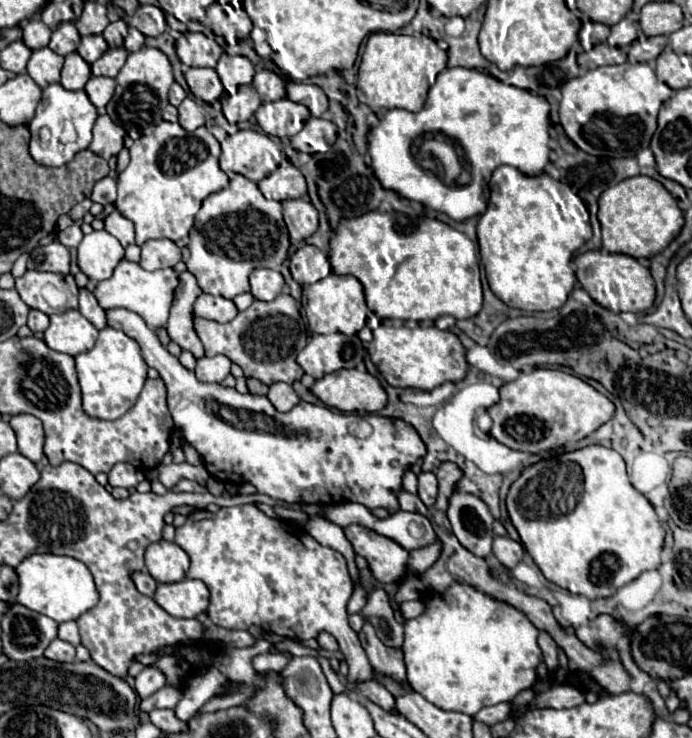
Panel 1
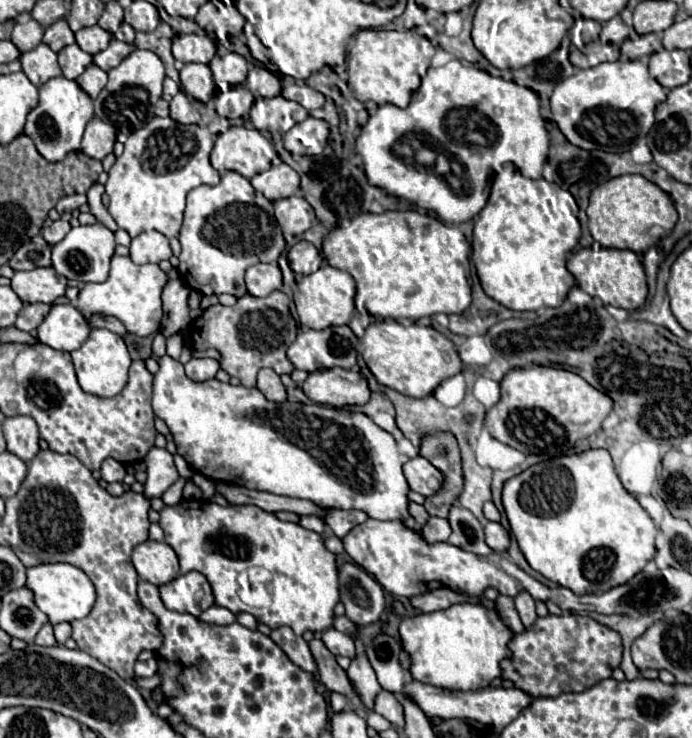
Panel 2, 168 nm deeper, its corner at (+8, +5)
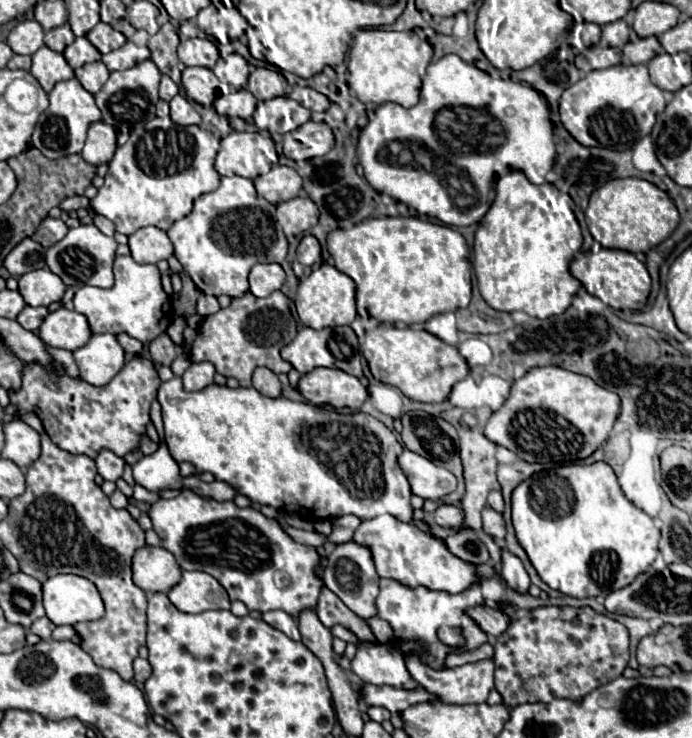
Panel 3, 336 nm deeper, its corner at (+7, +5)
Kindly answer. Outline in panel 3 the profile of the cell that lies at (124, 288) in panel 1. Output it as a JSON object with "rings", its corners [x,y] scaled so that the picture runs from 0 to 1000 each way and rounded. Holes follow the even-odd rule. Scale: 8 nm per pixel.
{"rings":[[[182,346],[168,348],[165,373],[168,383],[159,392],[139,392],[130,386],[110,392],[107,419],[127,430],[133,451],[162,451],[162,454],[185,451],[188,457],[205,465],[223,462],[231,451],[243,446],[243,440],[251,432],[249,408],[243,408],[243,400],[234,392],[228,362],[202,359],[191,351],[191,346]]]}

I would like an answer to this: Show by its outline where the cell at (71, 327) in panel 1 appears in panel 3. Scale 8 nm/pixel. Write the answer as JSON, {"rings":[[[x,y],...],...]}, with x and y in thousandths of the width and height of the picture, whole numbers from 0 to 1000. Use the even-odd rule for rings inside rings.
{"rings":[[[92,416],[72,424],[55,446],[55,457],[69,470],[87,470],[98,476],[110,476],[113,470],[124,467],[130,454],[133,449],[127,443],[127,432]]]}

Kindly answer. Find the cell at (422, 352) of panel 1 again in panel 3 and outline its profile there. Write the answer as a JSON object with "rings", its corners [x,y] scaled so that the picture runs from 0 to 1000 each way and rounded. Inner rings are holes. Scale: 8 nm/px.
{"rings":[[[543,443],[529,451],[523,481],[532,489],[538,508],[561,522],[575,524],[590,541],[613,546],[639,546],[647,541],[656,519],[676,511],[679,500],[673,486],[659,470],[639,465],[639,459],[618,449],[575,446],[575,443]]]}

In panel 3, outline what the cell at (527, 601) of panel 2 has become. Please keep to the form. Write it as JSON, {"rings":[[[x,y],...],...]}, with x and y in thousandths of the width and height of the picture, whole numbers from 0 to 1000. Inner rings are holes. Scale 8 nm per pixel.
{"rings":[[[725,744],[725,782],[731,785],[734,795],[749,804],[760,804],[766,795],[766,782],[754,760],[746,752],[740,752],[734,744]]]}

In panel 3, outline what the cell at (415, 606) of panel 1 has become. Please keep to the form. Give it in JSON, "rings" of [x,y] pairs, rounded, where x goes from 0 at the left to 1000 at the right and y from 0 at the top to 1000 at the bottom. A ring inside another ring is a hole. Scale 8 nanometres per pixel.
{"rings":[[[685,822],[685,828],[679,828],[679,833],[685,833],[685,839],[697,850],[697,855],[702,855],[711,863],[725,860],[731,855],[731,850],[737,847],[737,836],[728,828],[717,828],[708,822]]]}

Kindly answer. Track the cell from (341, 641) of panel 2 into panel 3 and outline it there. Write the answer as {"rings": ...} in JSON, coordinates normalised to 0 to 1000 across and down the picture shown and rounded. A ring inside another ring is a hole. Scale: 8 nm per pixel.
{"rings":[[[540,874],[540,877],[517,877],[512,896],[506,898],[509,909],[523,917],[529,925],[540,928],[564,928],[572,934],[598,936],[607,925],[590,912],[584,888],[566,874]]]}

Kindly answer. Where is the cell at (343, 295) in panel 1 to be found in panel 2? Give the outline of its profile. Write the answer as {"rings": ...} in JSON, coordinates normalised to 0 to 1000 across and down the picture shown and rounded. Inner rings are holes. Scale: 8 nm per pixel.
{"rings":[[[467,348],[461,364],[449,373],[438,373],[431,381],[432,396],[423,401],[432,436],[449,446],[473,446],[473,443],[490,443],[501,440],[510,432],[513,424],[513,381],[504,370],[478,362]]]}

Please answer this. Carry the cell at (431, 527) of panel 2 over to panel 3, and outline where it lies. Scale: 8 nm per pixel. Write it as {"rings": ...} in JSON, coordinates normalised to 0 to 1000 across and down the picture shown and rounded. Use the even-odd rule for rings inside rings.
{"rings":[[[639,684],[627,692],[627,706],[636,714],[668,714],[671,711],[671,692],[659,684]]]}

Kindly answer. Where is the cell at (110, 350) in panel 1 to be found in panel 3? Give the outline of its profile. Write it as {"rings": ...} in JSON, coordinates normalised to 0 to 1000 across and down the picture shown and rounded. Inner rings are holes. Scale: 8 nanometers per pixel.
{"rings":[[[159,451],[133,454],[130,462],[107,476],[110,495],[124,519],[147,524],[179,497],[179,473]]]}

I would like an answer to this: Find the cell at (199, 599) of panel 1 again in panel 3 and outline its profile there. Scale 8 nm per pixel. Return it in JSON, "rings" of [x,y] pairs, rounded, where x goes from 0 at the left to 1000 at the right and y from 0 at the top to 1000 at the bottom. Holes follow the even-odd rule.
{"rings":[[[266,774],[263,787],[243,801],[243,809],[266,831],[332,825],[327,798],[306,779],[292,774]]]}

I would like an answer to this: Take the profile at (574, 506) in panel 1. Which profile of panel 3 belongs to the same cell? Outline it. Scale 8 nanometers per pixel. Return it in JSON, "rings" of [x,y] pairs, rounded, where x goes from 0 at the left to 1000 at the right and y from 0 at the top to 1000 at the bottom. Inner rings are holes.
{"rings":[[[829,627],[769,644],[740,668],[740,709],[749,733],[763,749],[780,785],[792,795],[824,809],[876,809],[884,801],[910,793],[951,752],[954,720],[939,698],[902,673],[879,627]]]}

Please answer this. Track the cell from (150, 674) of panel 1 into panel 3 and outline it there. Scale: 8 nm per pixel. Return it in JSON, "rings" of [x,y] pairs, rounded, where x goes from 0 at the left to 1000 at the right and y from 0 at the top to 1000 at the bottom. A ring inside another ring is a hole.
{"rings":[[[197,890],[197,893],[194,893],[194,923],[197,923],[197,925],[205,925],[205,923],[211,923],[217,915],[220,915],[217,898],[214,898],[211,893]]]}

